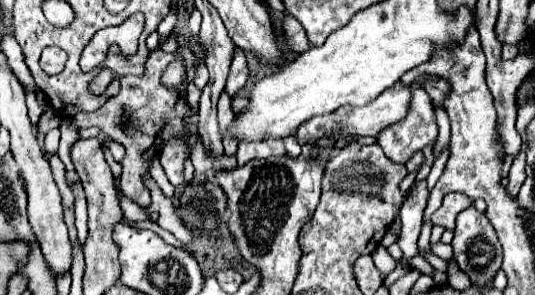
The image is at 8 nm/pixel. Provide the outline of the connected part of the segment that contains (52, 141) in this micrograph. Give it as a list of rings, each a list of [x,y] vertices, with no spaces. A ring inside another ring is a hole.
[[[51,129],[45,137],[45,153],[53,155],[57,151],[57,145],[59,145],[59,129]]]

